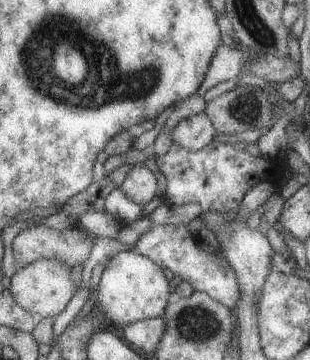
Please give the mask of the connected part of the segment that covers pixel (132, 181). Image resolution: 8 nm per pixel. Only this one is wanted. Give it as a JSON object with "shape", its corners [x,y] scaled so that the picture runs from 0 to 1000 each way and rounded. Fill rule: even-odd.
{"shape":[[[429,458],[377,517],[429,564],[465,569],[503,539],[503,494],[465,458]]]}

